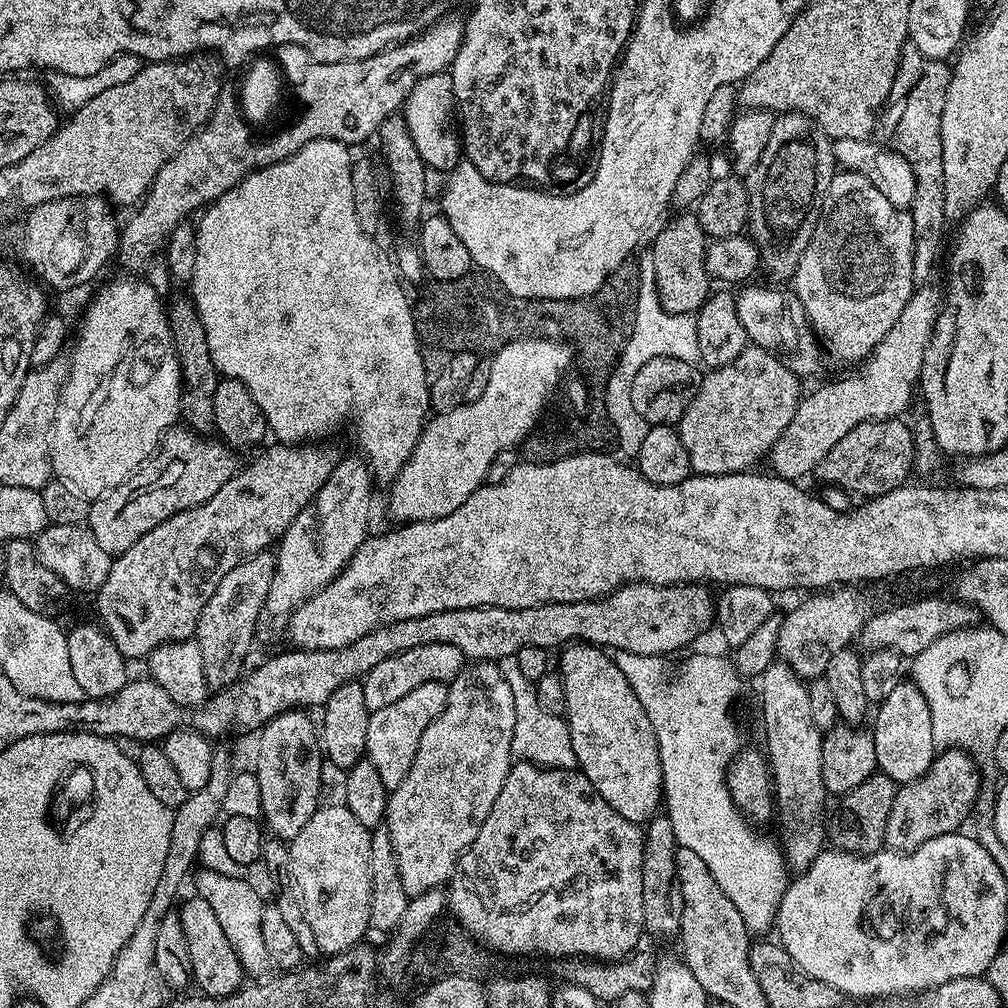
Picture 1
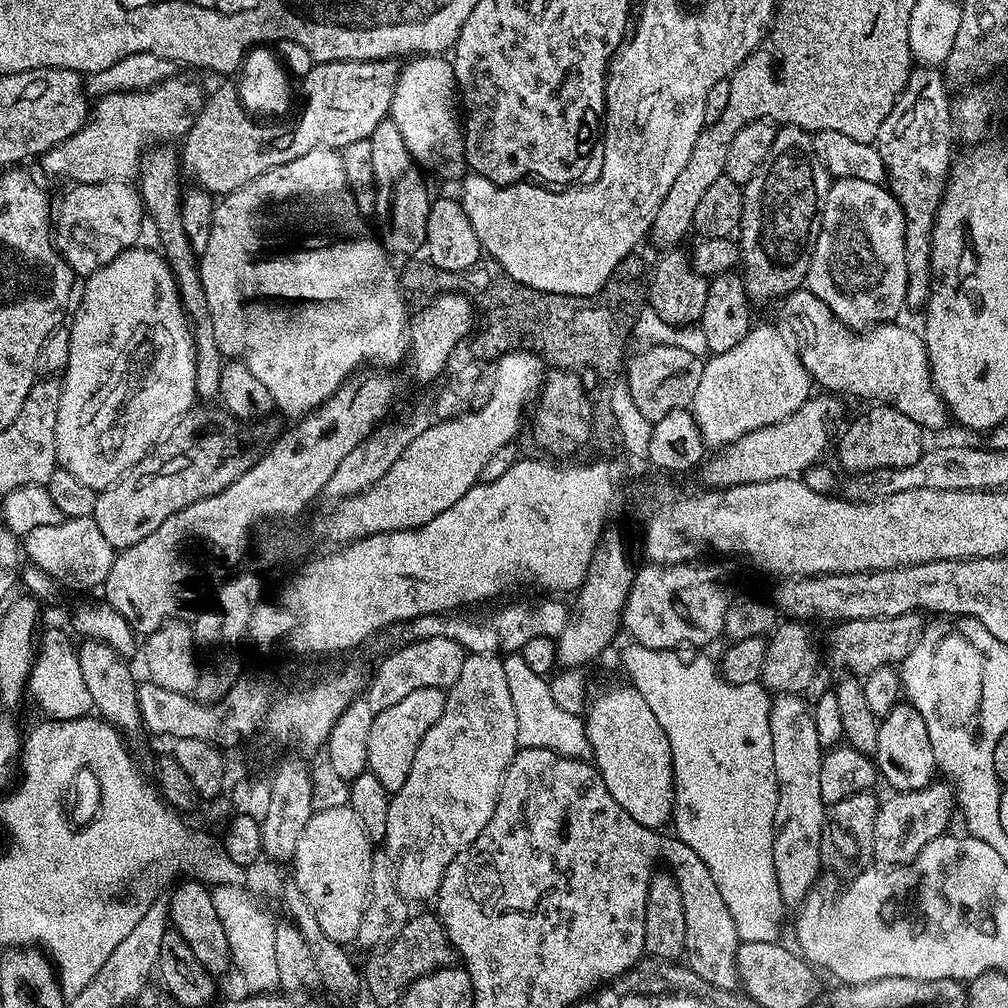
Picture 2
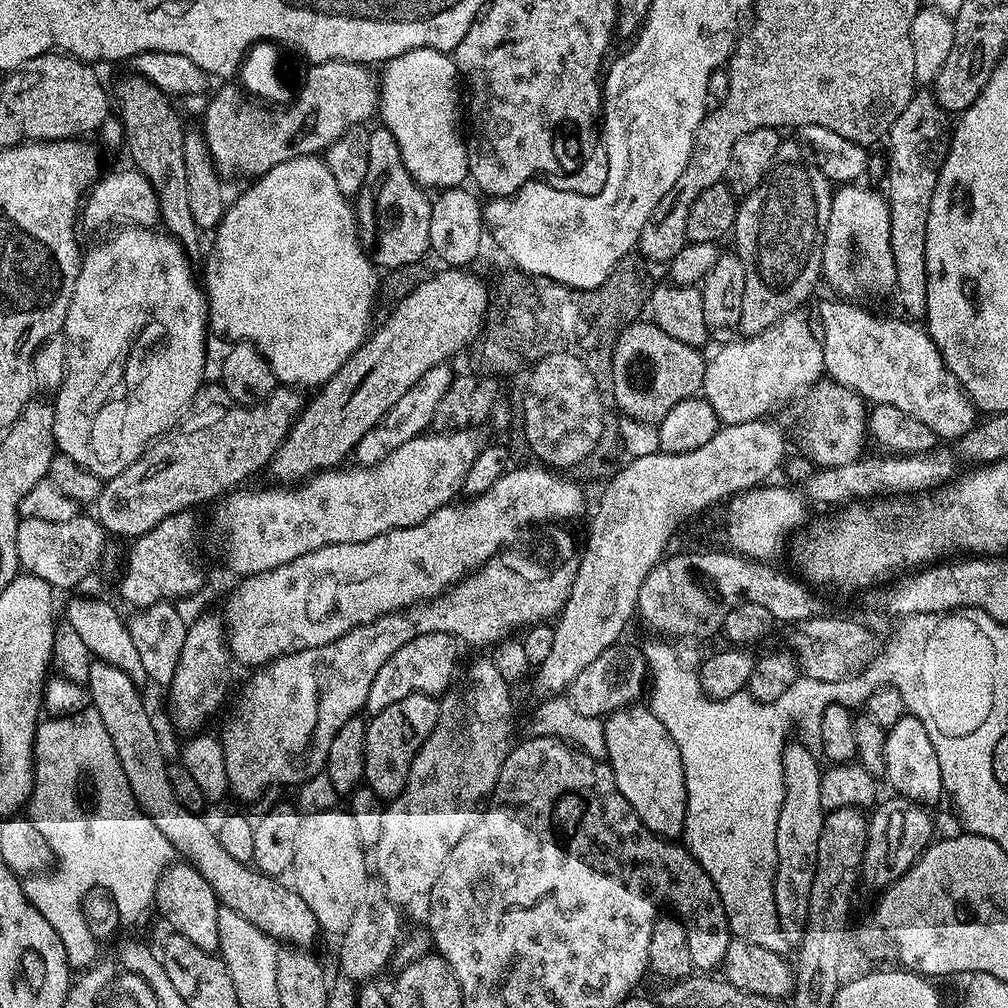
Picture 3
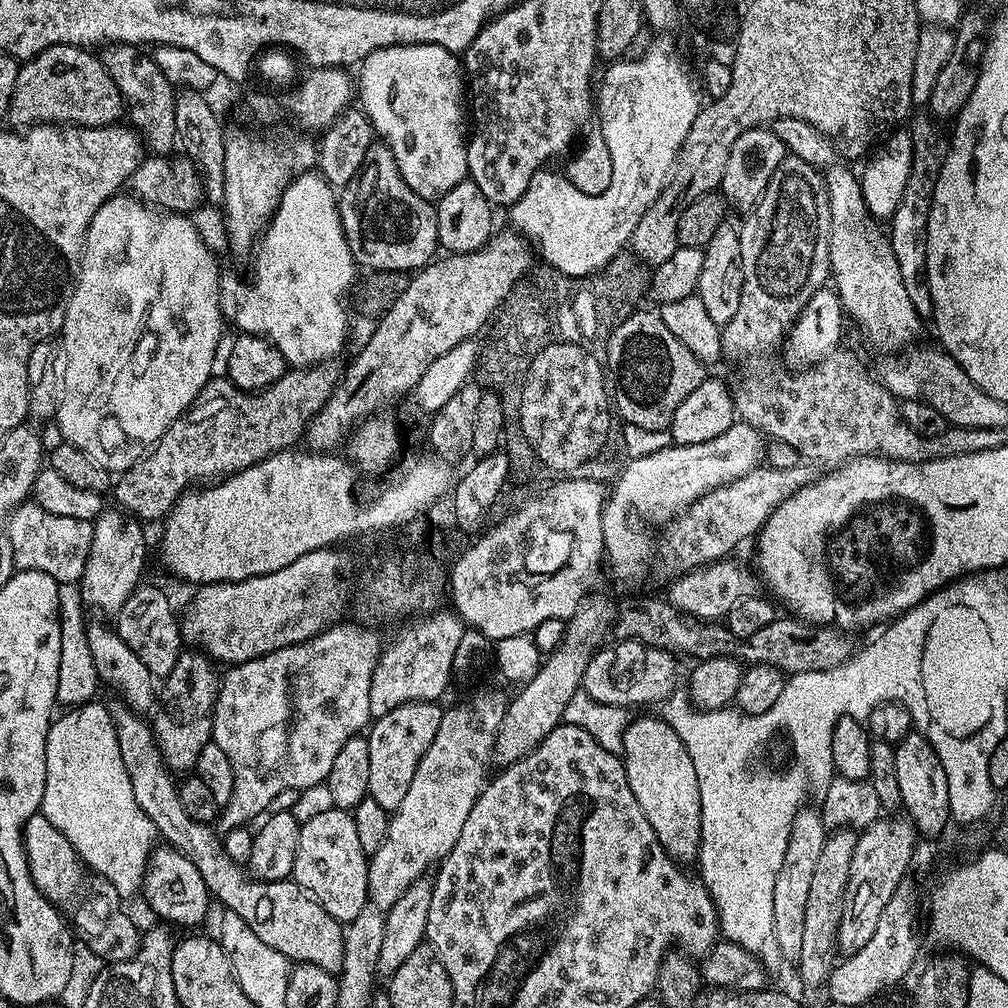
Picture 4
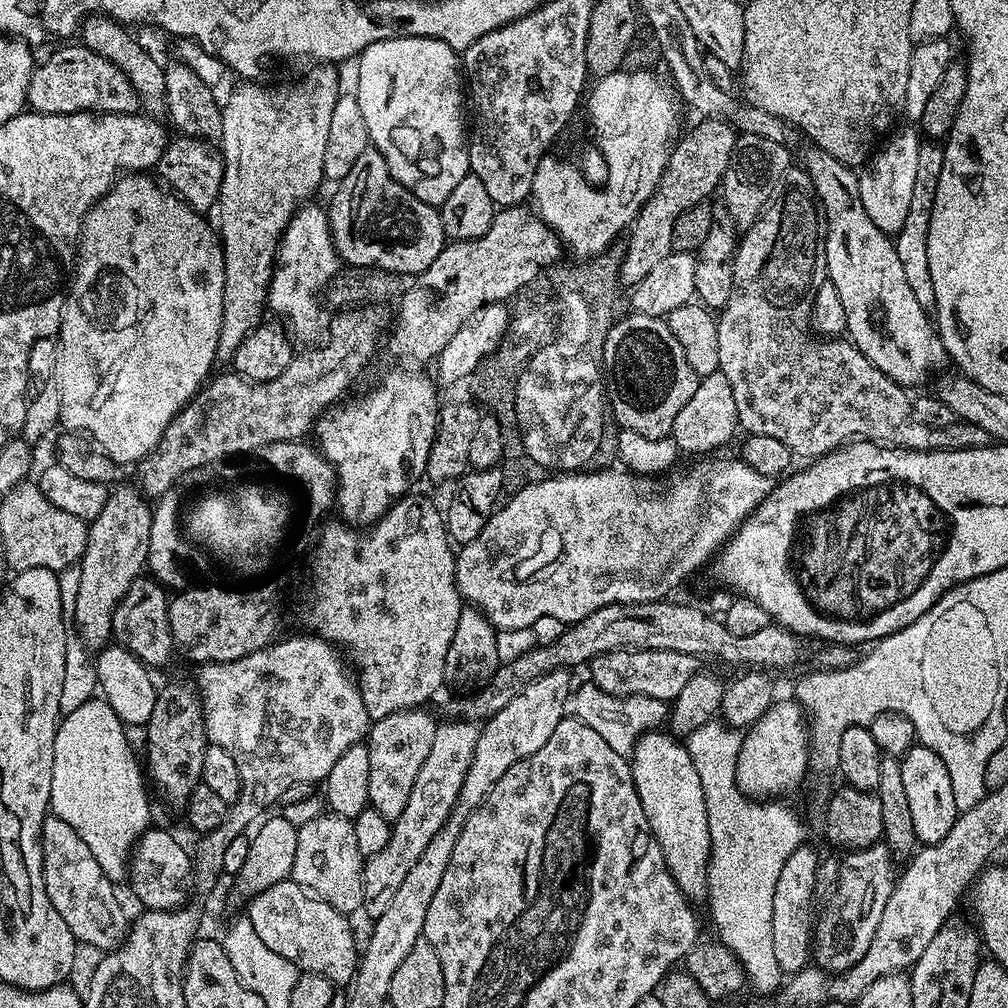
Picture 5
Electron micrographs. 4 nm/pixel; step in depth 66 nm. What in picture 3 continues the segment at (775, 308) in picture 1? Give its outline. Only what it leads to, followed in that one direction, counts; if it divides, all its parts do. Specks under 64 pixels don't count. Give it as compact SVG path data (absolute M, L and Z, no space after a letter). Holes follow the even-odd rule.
M831 299L821 302L818 323L827 379L853 388L873 405L894 406L894 410L918 418L941 441L955 442L977 427L976 405L950 374L938 346L919 323L908 318L882 320L859 308L859 303Z

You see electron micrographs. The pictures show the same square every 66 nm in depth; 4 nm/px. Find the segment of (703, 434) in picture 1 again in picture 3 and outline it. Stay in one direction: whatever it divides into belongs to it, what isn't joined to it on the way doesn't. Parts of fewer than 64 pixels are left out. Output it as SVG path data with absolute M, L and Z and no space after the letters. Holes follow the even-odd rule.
M800 314L784 316L778 323L771 324L766 331L759 332L757 336L725 343L721 347L724 349L713 360L711 357L705 363L702 396L714 410L721 425L741 424L771 417L770 414L775 408L790 403L795 396L803 397L809 388L820 383L825 375L824 345L817 329L813 325L812 328L800 317Z

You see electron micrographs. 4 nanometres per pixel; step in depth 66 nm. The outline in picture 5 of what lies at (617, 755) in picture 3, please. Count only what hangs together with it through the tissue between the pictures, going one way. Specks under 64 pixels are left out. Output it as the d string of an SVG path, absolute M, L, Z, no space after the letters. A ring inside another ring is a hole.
M667 731L646 732L632 749L634 786L652 836L665 858L665 865L678 886L678 890L689 902L708 899L708 863L710 862L710 830L706 822L706 798L702 794L702 782L698 770L690 758L687 747L680 744Z

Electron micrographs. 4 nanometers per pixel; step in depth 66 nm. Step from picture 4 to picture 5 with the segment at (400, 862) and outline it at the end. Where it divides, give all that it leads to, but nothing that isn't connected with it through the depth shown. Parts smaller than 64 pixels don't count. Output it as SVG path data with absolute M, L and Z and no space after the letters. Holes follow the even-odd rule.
M448 718L445 721L445 724L437 723L430 755L426 757L426 762L422 762L422 770L418 770L414 790L410 790L410 799L406 802L406 810L402 810L400 817L392 824L390 842L386 842L386 850L381 850L364 861L362 912L363 915L369 916L369 921L375 922L382 914L386 914L386 906L390 906L390 901L394 899L398 886L402 886L410 866L414 866L418 858L422 858L422 850L426 850L430 838L438 834L438 830L456 809L456 799L472 761L474 746L480 737L480 728L475 723L459 718Z

